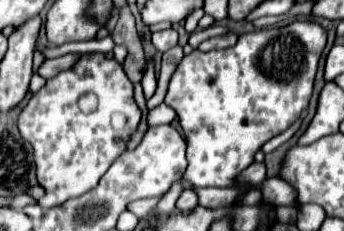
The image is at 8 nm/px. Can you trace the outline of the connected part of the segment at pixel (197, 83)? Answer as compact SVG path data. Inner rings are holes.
M297 21L289 27L281 29L261 29L253 33L245 33L239 37L235 47L223 51L209 51L203 53L195 49L191 55L185 55L183 61L177 65L171 81L169 91L165 95L165 103L175 109L179 115L179 123L183 127L187 139L187 169L183 177L171 185L171 189L159 199L155 213L167 215L175 209L179 195L185 191L183 183L191 187L229 187L231 181L253 163L253 155L261 149L265 141L283 133L291 127L303 109L307 107L311 93L313 93L313 79L317 71L319 57L323 53L327 41L327 33L323 27L315 23Z

